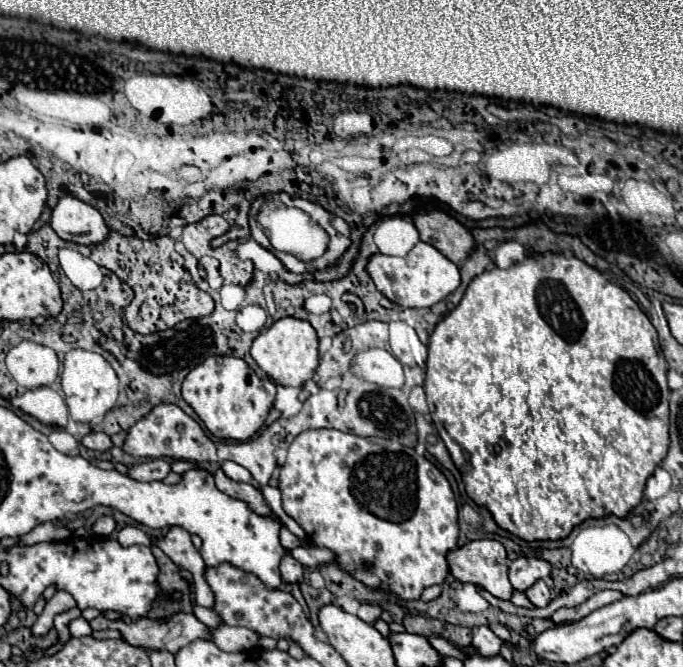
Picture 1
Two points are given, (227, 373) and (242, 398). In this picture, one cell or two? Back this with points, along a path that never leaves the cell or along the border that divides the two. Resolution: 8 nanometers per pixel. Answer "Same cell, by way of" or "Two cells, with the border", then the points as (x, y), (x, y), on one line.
Same cell, by way of (239, 394)

